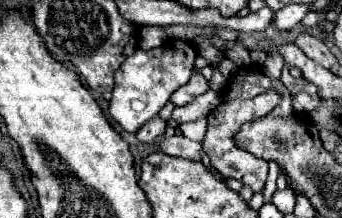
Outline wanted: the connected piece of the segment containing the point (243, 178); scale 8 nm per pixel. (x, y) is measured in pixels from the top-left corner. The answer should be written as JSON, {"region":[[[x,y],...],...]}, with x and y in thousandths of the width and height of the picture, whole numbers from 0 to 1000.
{"region":[[[778,413],[778,422],[766,422],[766,431],[754,431],[749,450],[731,450],[731,459],[655,468],[608,523],[608,606],[602,606],[602,633],[591,651],[591,679],[608,706],[620,761],[649,798],[649,817],[690,817],[713,853],[737,862],[737,881],[760,881],[772,862],[778,798],[784,798],[784,743],[737,716],[719,688],[690,679],[684,615],[696,606],[690,587],[702,587],[713,560],[737,560],[737,550],[766,541],[772,523],[795,514],[795,495],[807,495],[807,477],[819,477],[819,431],[807,413]]]}

